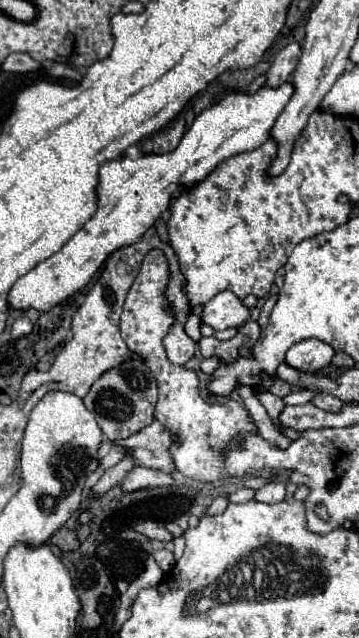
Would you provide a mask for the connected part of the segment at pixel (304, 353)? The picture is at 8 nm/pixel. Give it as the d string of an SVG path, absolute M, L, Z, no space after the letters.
M305 339L295 343L289 351L287 351L287 359L285 363L299 369L299 371L307 371L307 373L317 373L321 369L325 369L331 359L333 359L335 351L331 345L327 345L321 339Z

